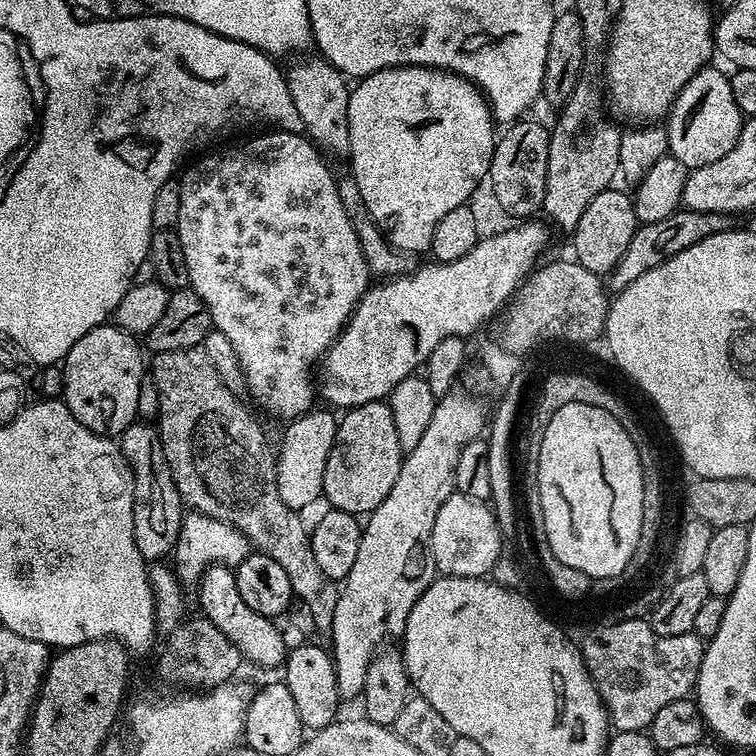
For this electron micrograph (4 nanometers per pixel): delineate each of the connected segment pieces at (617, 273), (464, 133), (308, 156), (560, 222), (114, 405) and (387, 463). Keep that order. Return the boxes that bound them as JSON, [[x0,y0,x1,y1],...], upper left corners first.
[[606,208,733,294],[348,64,494,254],[174,131,370,422],[542,84,621,234],[62,322,146,438],[323,400,405,518]]

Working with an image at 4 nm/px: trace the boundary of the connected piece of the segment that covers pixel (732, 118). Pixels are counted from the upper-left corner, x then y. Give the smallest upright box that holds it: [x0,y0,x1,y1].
[666,66,742,170]

